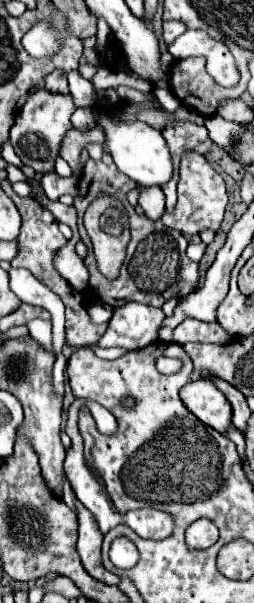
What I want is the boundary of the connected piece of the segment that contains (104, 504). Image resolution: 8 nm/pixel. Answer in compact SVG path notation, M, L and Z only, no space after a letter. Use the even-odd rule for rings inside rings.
M74 400L72 402L72 406L68 408L68 422L66 422L66 434L72 438L72 446L70 446L70 450L66 452L66 462L64 462L64 472L66 472L66 476L68 476L68 480L70 480L70 484L72 484L72 490L76 492L76 496L78 496L78 500L94 514L94 518L96 518L96 522L98 522L98 526L100 526L100 532L102 534L106 534L108 530L112 530L114 526L118 526L122 520L122 514L118 514L118 510L112 506L112 500L108 498L108 494L106 494L106 490L104 490L104 484L102 484L102 480L88 468L88 464L86 464L86 458L84 458L84 448L82 448L82 436L80 436L80 432L78 432L78 410L84 406L84 402L82 400Z

